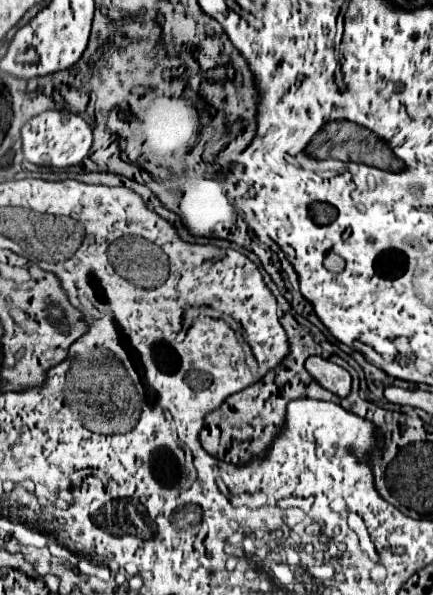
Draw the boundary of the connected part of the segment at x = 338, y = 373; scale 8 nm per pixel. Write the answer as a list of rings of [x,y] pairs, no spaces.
[[[310,356],[305,361],[305,368],[322,387],[332,391],[338,397],[346,397],[350,393],[350,373],[340,365],[332,363],[320,356]]]

